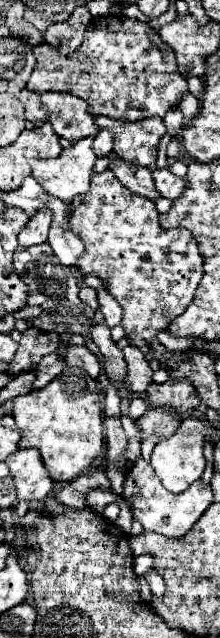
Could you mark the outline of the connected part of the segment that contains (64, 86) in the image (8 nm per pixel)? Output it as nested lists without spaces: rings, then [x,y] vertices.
[[[98,17],[92,19],[92,23],[86,29],[82,45],[70,53],[60,55],[50,45],[38,45],[34,47],[36,55],[36,67],[30,75],[28,89],[30,91],[68,91],[88,103],[88,109],[92,115],[106,115],[110,119],[120,121],[140,121],[146,117],[164,117],[168,109],[176,107],[180,103],[180,97],[188,91],[186,79],[176,73],[176,57],[172,49],[160,49],[150,41],[150,29],[146,23],[128,19],[128,17]]]

